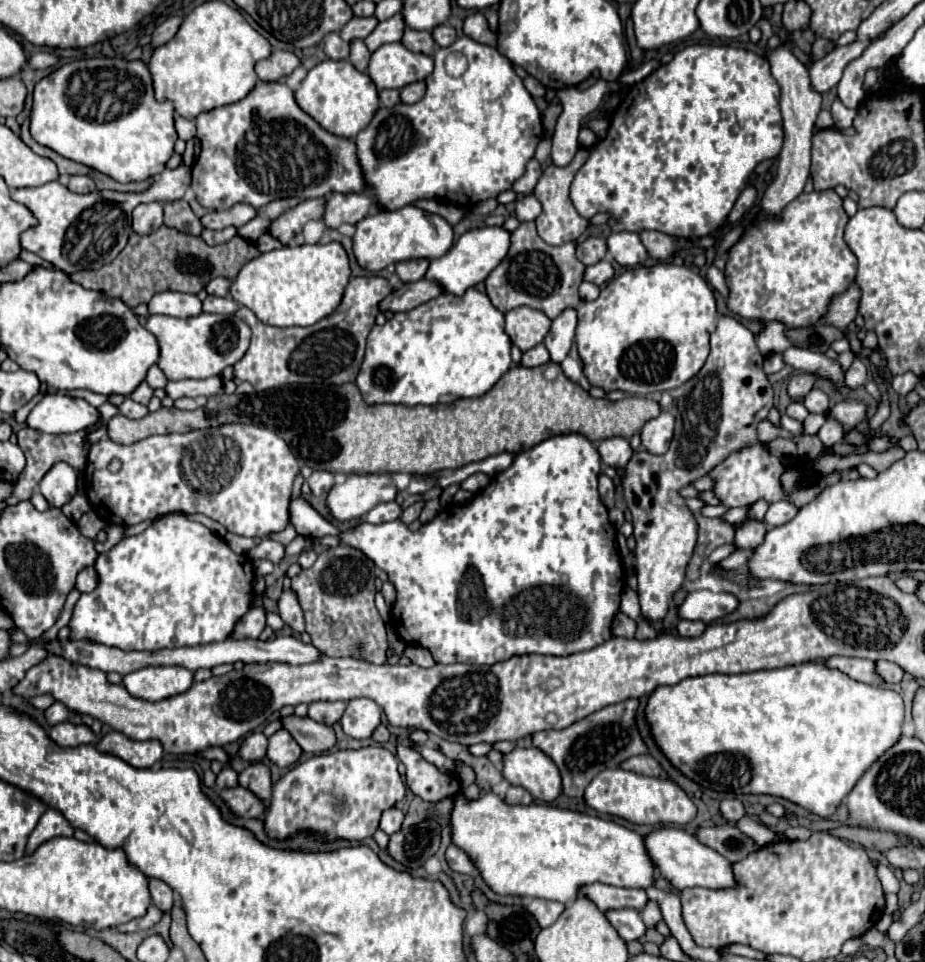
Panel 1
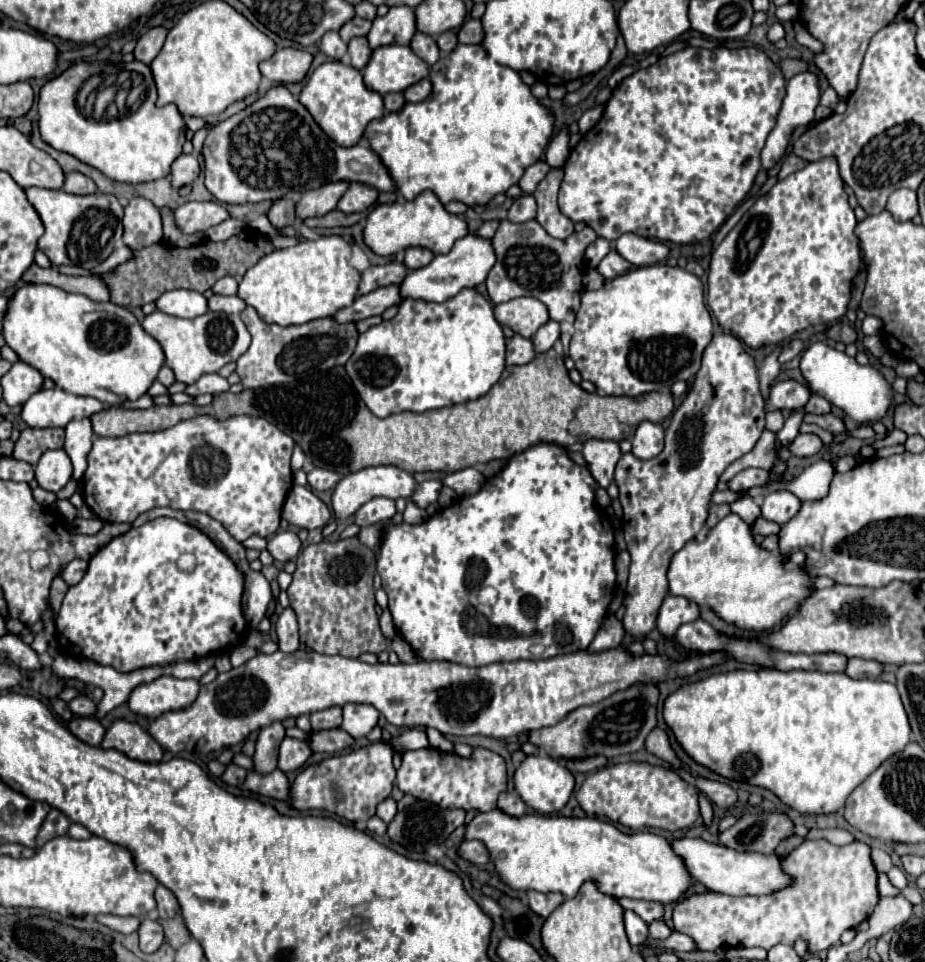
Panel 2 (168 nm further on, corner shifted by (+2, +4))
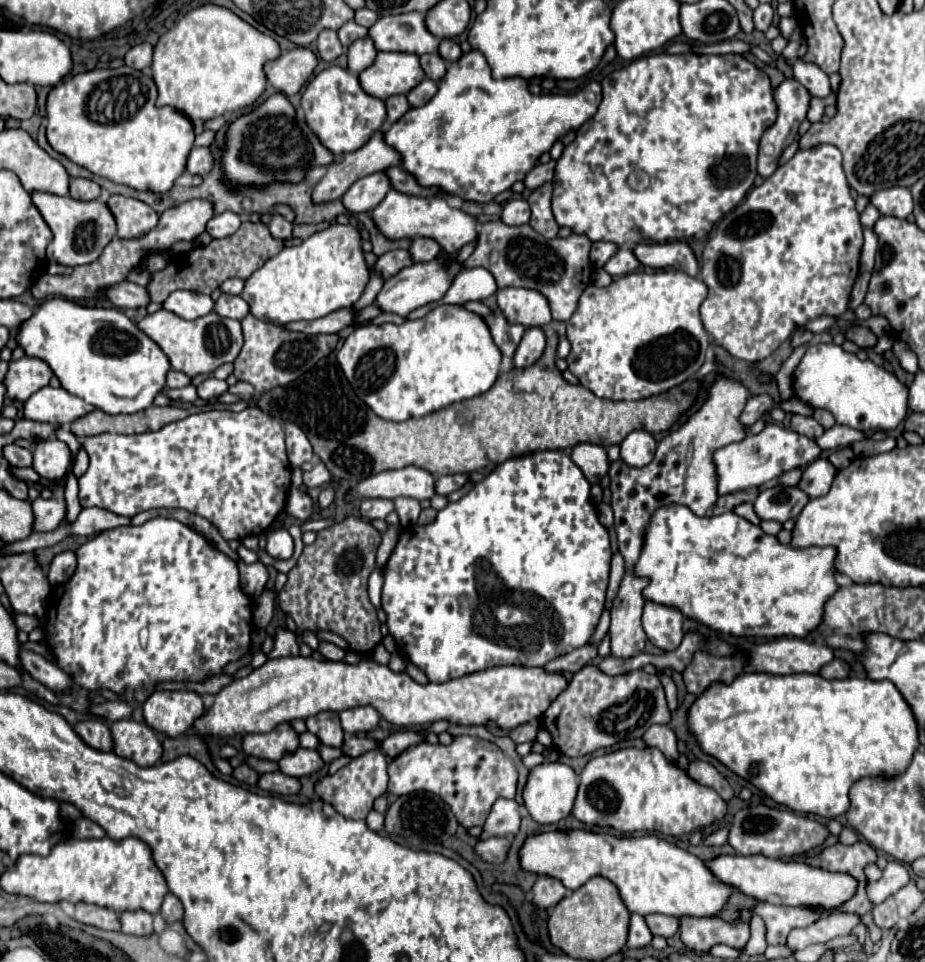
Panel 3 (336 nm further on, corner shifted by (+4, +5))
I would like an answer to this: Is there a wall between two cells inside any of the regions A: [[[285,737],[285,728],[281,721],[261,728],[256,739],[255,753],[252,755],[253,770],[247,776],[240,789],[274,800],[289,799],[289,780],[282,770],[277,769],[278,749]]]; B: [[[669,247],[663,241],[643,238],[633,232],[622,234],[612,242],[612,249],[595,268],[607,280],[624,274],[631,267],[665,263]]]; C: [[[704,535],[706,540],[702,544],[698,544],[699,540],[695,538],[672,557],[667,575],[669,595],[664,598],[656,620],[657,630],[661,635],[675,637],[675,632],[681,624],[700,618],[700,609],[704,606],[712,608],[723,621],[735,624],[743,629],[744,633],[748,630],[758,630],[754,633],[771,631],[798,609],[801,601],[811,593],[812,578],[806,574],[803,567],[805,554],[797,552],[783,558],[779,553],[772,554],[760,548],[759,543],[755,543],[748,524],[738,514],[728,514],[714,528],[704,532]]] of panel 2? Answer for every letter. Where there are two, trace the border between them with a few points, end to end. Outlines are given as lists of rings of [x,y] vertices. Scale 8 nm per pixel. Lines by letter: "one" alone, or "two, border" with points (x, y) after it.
A: two, border (253, 768), (262, 775), (277, 769)
B: two, border (612, 248), (622, 256), (632, 265)
C: two, border (669, 595), (681, 595), (701, 606)

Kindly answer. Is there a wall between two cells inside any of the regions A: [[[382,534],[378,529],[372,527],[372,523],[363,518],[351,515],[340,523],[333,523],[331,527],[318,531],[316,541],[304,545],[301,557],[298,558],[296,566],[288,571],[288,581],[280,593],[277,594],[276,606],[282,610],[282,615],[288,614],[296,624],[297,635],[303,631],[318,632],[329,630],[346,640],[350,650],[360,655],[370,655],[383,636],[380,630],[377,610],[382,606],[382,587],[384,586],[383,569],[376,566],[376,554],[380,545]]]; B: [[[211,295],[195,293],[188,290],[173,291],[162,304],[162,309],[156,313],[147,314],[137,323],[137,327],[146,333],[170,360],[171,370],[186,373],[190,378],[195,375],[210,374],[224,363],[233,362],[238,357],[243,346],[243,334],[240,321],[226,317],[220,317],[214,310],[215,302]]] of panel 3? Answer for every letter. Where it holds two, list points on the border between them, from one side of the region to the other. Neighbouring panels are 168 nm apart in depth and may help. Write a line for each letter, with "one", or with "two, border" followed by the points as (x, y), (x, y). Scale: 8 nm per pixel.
A: two, border (374, 567), (367, 577), (367, 598), (377, 609)
B: two, border (162, 308), (171, 310), (187, 319), (197, 318), (210, 312), (212, 309)

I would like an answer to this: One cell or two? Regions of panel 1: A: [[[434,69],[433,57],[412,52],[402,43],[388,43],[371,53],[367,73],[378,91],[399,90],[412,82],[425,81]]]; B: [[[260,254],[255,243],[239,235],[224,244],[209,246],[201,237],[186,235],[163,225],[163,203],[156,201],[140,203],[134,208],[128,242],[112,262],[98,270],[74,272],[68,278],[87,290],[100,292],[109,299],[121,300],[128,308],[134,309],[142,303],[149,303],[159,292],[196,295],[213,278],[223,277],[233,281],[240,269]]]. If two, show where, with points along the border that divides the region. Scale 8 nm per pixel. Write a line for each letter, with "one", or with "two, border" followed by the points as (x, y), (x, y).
A: one
B: two, border (163, 225), (146, 235), (130, 232)

